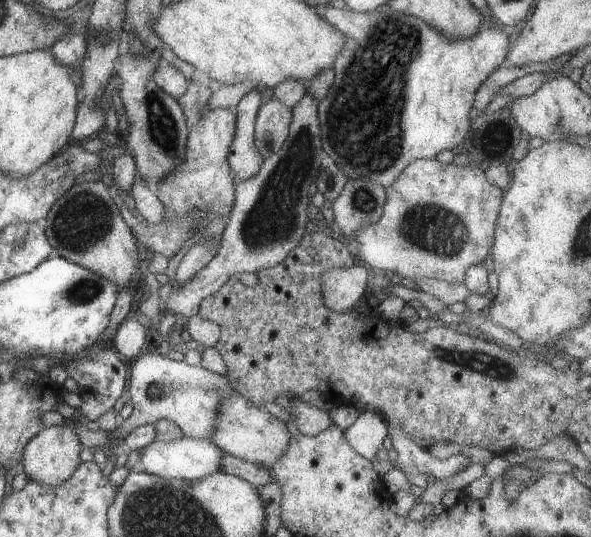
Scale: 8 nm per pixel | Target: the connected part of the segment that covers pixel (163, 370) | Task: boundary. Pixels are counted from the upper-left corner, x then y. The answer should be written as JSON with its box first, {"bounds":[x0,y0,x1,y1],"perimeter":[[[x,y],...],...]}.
{"bounds":[99,353,235,451],"perimeter":[[[147,353],[141,354],[131,364],[127,391],[132,407],[131,414],[123,421],[118,420],[116,428],[106,433],[108,444],[99,448],[100,451],[110,447],[109,440],[124,441],[134,427],[154,424],[159,420],[174,423],[185,436],[211,440],[216,426],[218,404],[230,398],[235,390],[224,375],[217,375],[201,366],[176,362],[157,353]]]}

